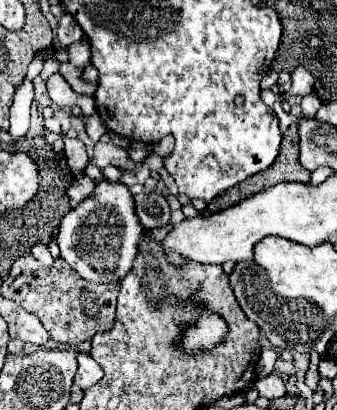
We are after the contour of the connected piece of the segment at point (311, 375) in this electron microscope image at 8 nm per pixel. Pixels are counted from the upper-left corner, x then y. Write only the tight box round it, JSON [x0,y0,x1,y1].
[304,354,320,390]

